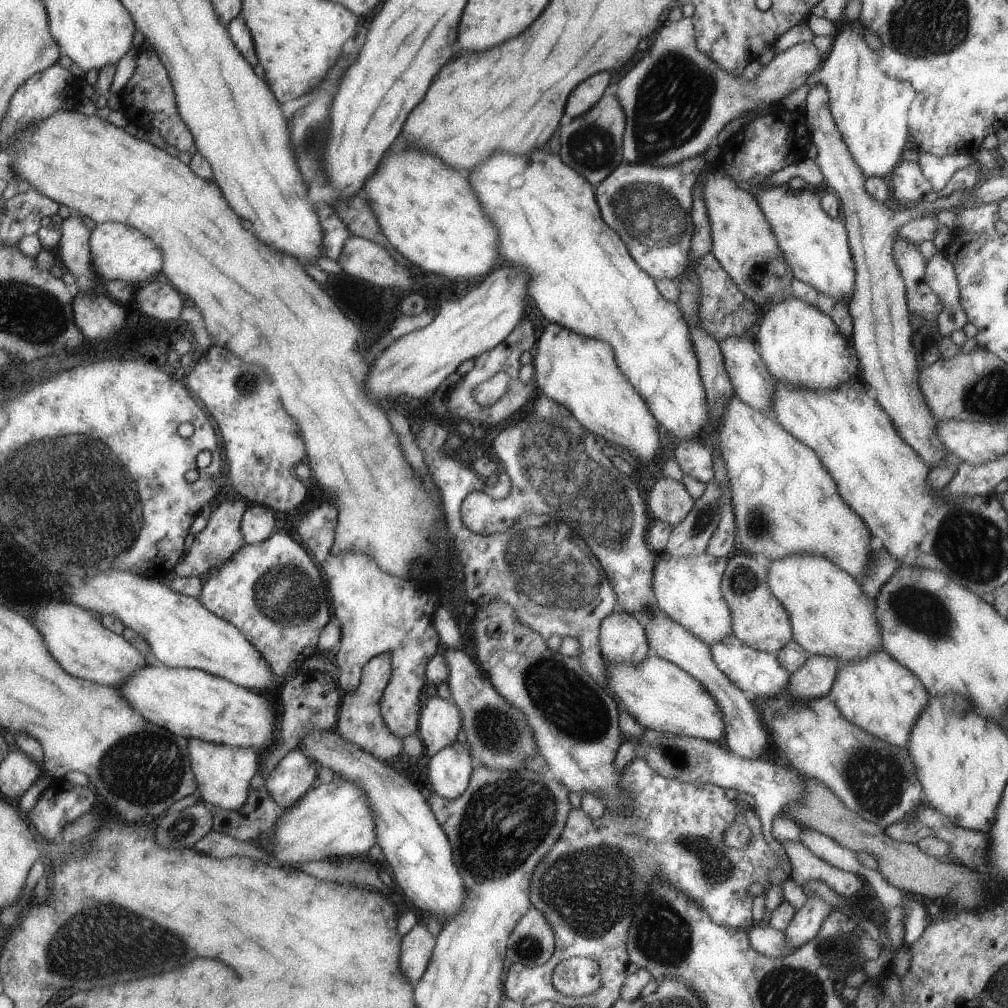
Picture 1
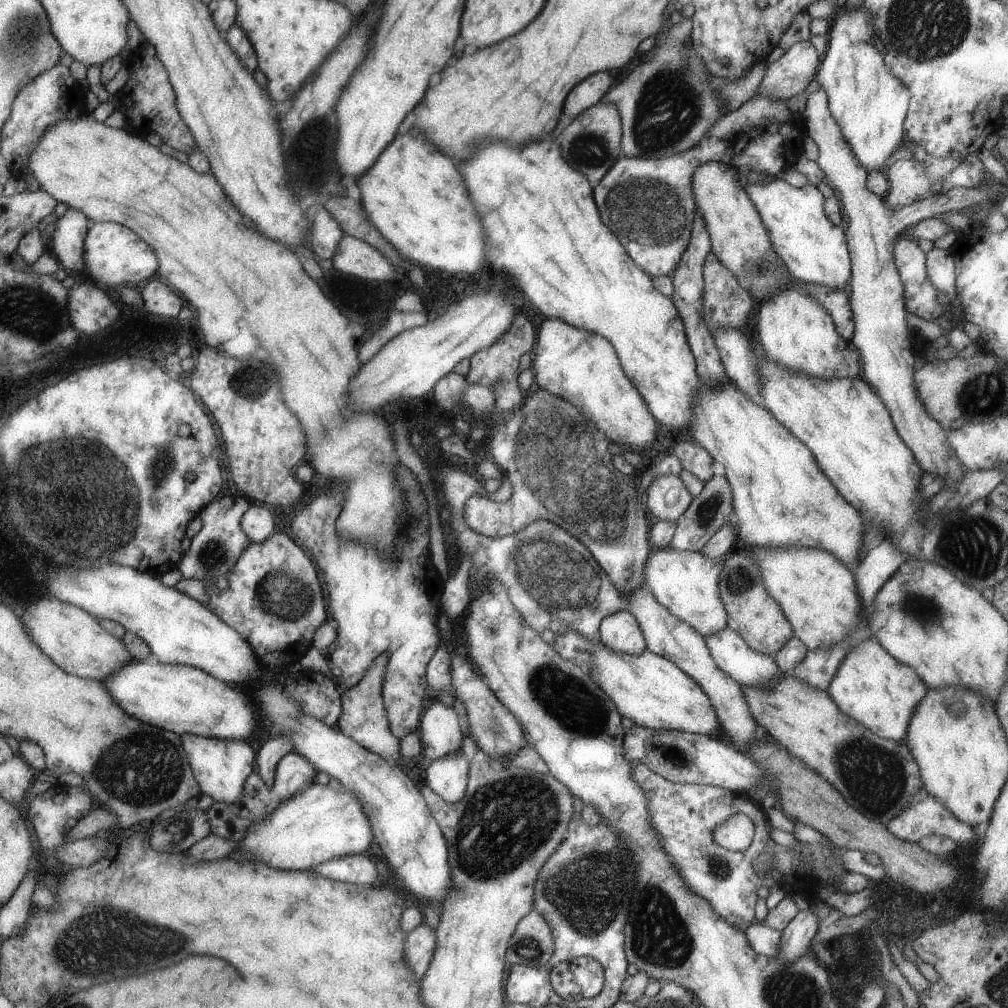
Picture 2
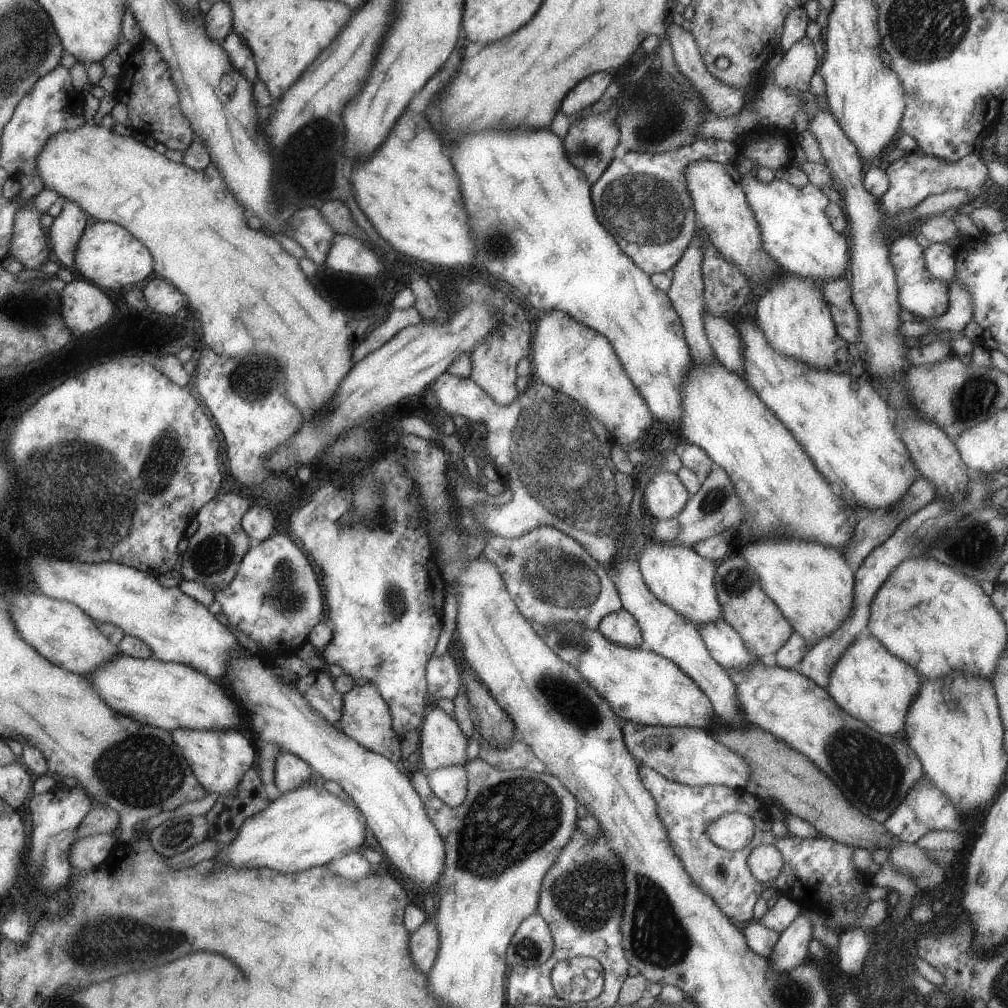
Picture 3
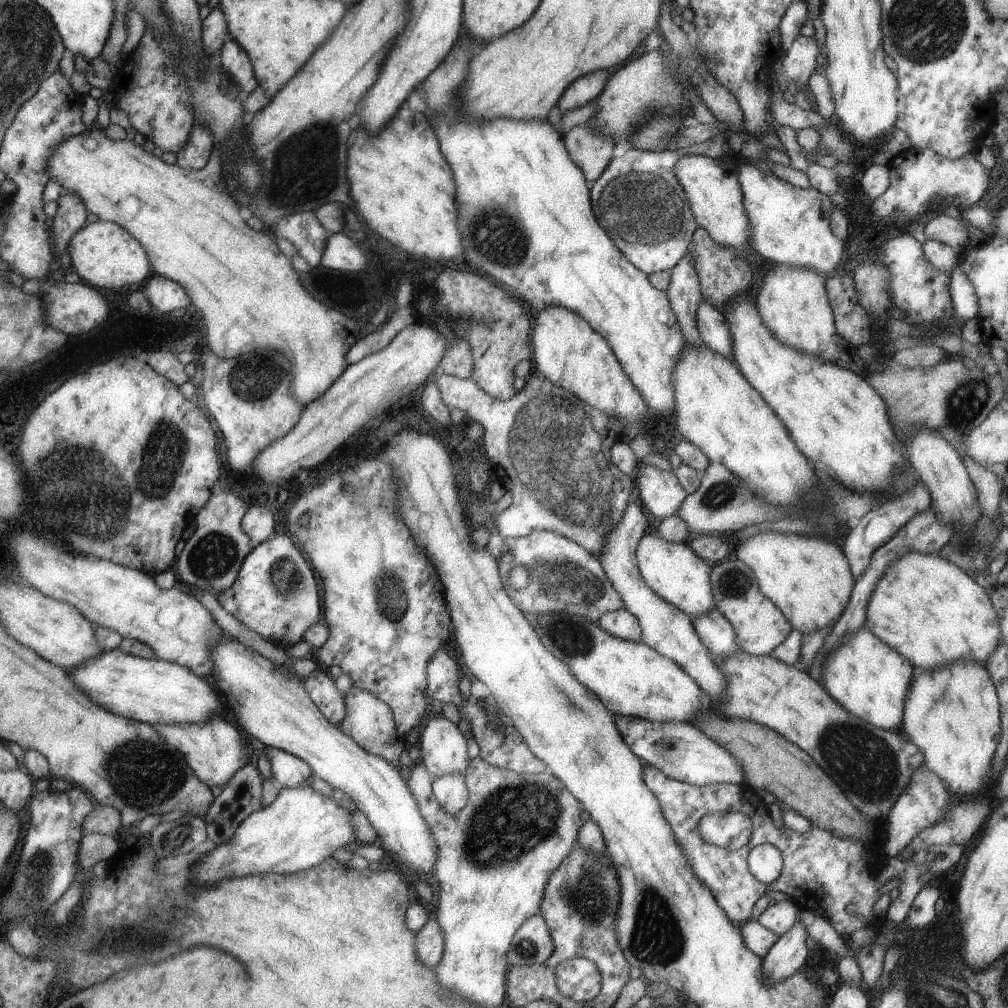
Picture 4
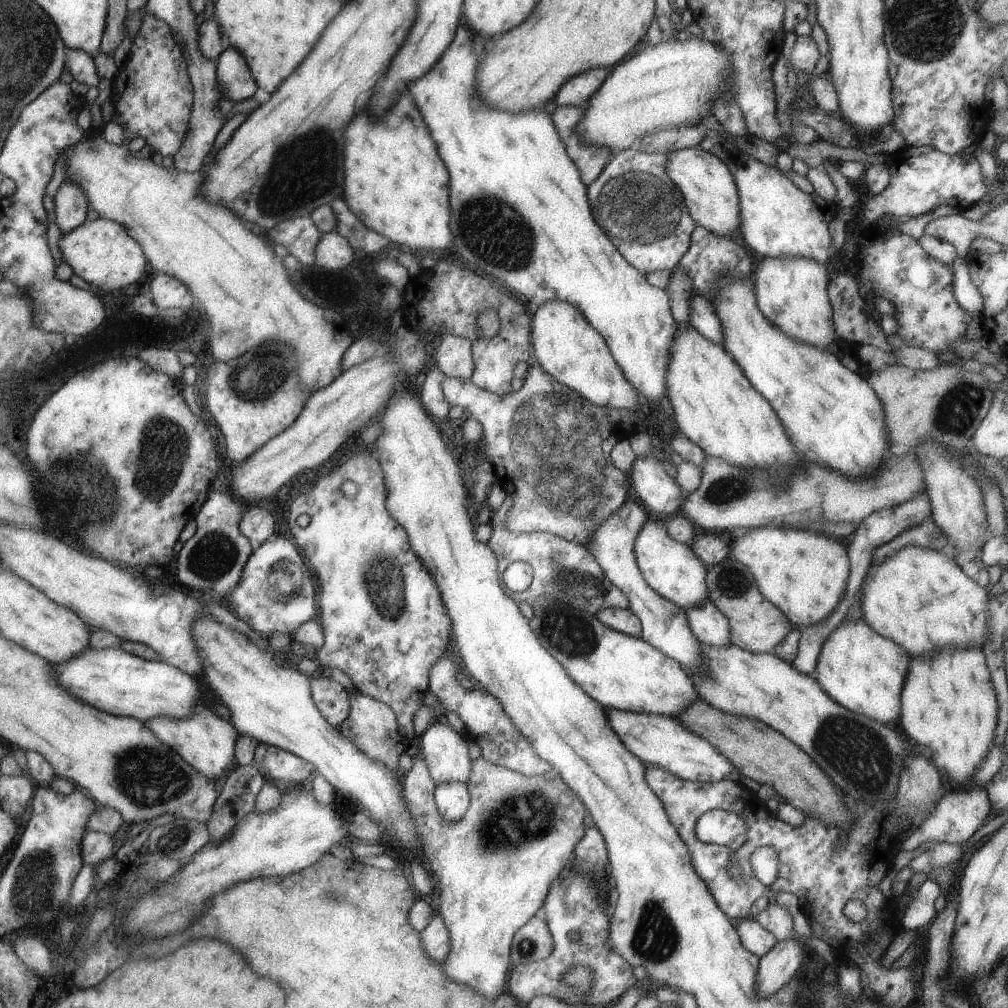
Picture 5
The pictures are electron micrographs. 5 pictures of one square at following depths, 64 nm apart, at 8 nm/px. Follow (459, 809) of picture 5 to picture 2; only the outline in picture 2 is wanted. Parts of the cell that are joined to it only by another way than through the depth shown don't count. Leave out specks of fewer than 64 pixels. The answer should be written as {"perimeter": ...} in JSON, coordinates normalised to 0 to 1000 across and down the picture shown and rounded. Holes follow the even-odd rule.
{"perimeter":[[[447,746],[426,758],[420,775],[439,796],[451,798],[460,791],[464,764],[465,757],[459,747]]]}

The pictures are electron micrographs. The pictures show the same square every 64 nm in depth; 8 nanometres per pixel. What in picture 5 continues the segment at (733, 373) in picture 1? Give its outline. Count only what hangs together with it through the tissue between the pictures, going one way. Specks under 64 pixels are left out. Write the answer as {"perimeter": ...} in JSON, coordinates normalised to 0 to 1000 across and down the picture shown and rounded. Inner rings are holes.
{"perimeter":[[[691,291],[686,296],[685,323],[703,340],[718,345],[716,322],[703,296]]]}

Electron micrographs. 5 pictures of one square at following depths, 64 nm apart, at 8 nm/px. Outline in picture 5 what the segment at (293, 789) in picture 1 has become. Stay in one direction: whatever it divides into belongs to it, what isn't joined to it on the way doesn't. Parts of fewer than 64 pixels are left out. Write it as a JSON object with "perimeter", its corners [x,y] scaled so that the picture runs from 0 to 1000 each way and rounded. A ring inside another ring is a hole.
{"perimeter":[[[255,738],[251,756],[268,775],[290,781],[306,781],[312,763],[283,744]]]}

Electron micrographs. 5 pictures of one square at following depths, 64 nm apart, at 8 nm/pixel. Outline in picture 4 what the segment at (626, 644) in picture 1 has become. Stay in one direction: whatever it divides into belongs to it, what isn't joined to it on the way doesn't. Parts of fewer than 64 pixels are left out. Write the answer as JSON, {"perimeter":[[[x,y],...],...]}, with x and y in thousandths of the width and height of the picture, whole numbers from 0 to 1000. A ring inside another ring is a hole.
{"perimeter":[[[618,603],[598,609],[591,619],[599,627],[612,634],[625,637],[633,637],[636,634],[636,625],[632,615]]]}

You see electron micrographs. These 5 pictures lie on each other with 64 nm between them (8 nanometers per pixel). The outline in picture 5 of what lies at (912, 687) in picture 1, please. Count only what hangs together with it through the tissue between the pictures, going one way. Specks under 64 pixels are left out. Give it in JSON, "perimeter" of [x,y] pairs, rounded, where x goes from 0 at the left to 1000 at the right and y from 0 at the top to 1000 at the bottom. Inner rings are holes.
{"perimeter":[[[856,615],[834,617],[821,630],[812,648],[807,674],[827,696],[843,706],[880,720],[889,720],[893,711],[893,689],[901,667],[903,652],[884,635],[871,631]]]}

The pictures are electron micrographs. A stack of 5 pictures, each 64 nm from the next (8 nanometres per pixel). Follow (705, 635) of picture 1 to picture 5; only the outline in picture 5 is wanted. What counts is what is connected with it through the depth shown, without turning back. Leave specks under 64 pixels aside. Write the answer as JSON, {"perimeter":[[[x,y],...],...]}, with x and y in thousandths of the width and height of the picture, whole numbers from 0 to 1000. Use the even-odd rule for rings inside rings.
{"perimeter":[[[643,516],[638,520],[636,527],[632,530],[628,540],[628,551],[633,565],[640,578],[654,591],[663,597],[670,599],[673,603],[683,605],[694,601],[703,595],[700,581],[700,569],[703,563],[680,540],[667,536],[660,527],[658,516]]]}

